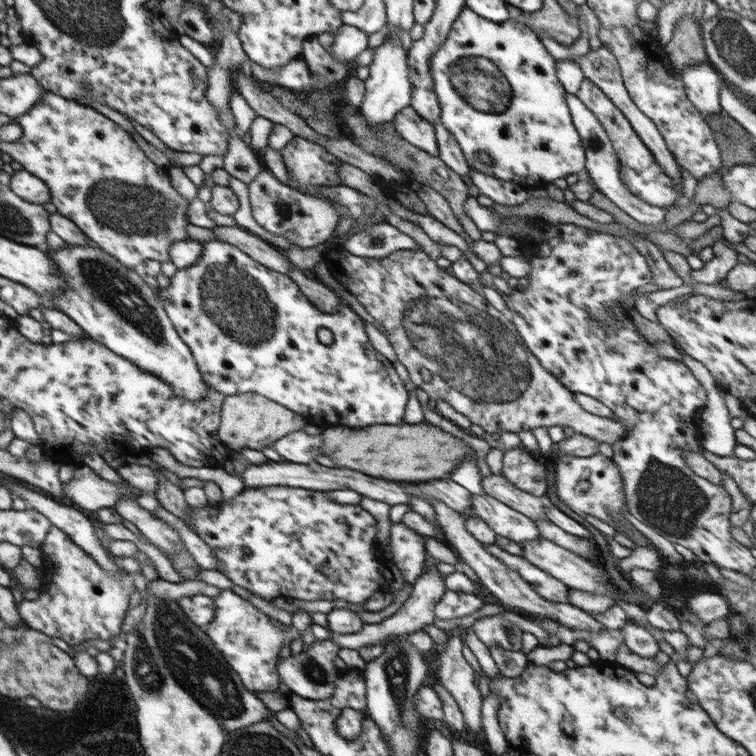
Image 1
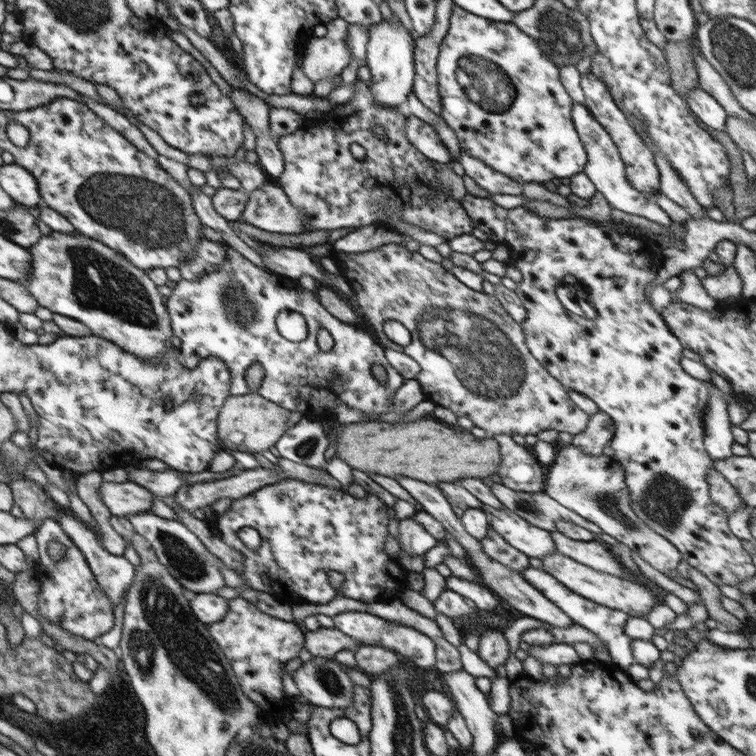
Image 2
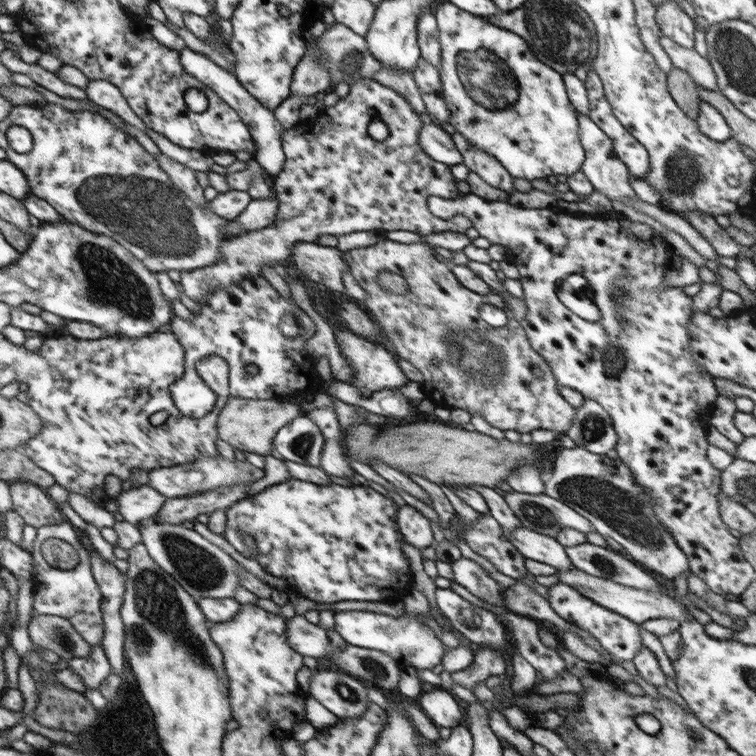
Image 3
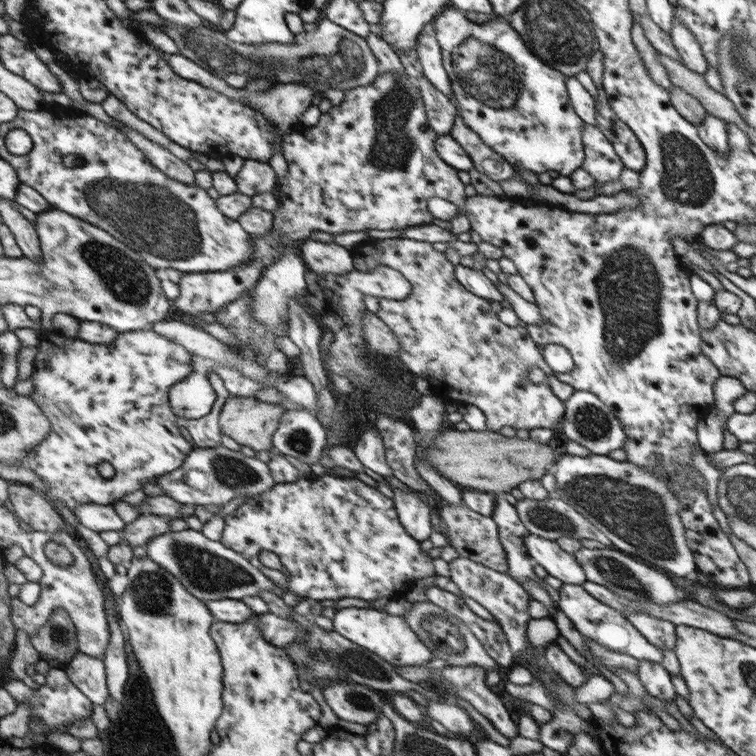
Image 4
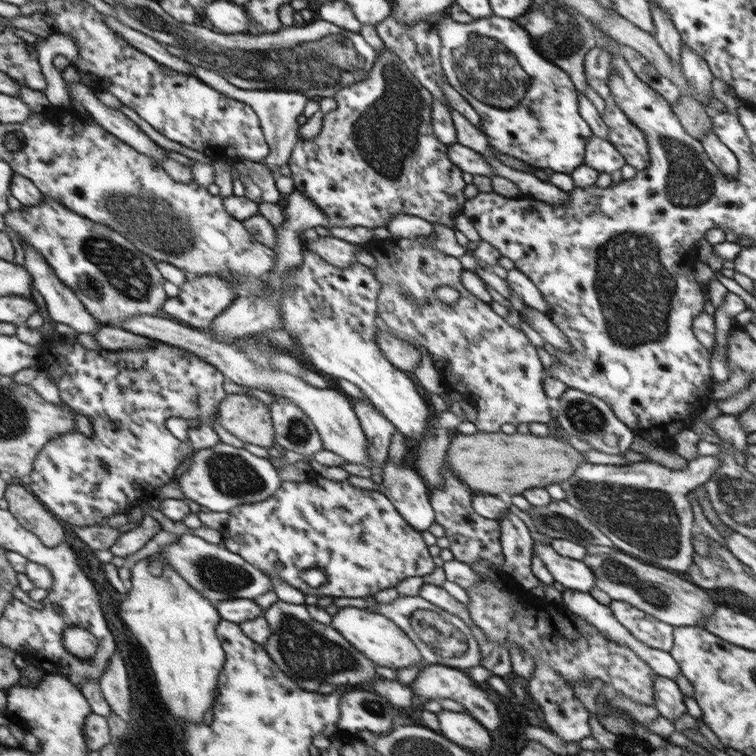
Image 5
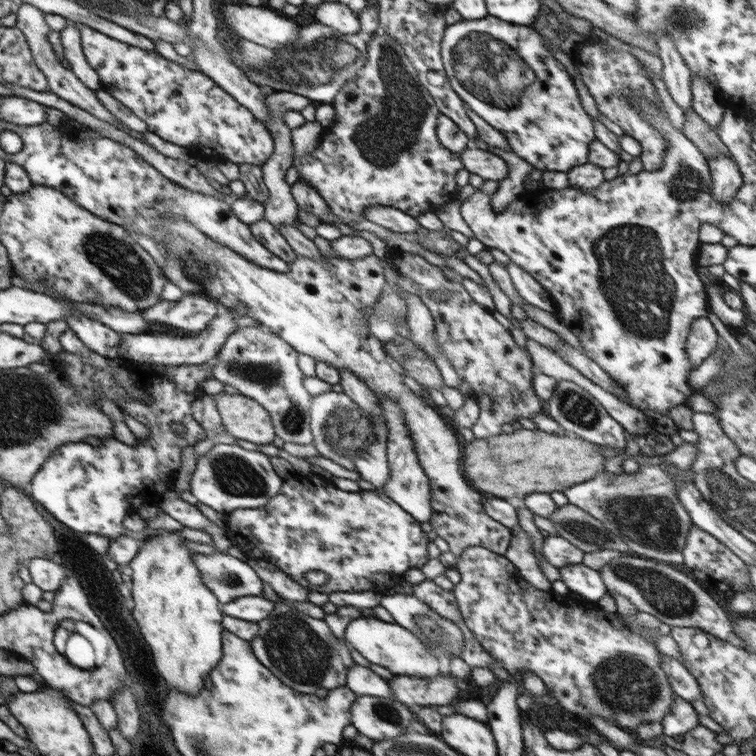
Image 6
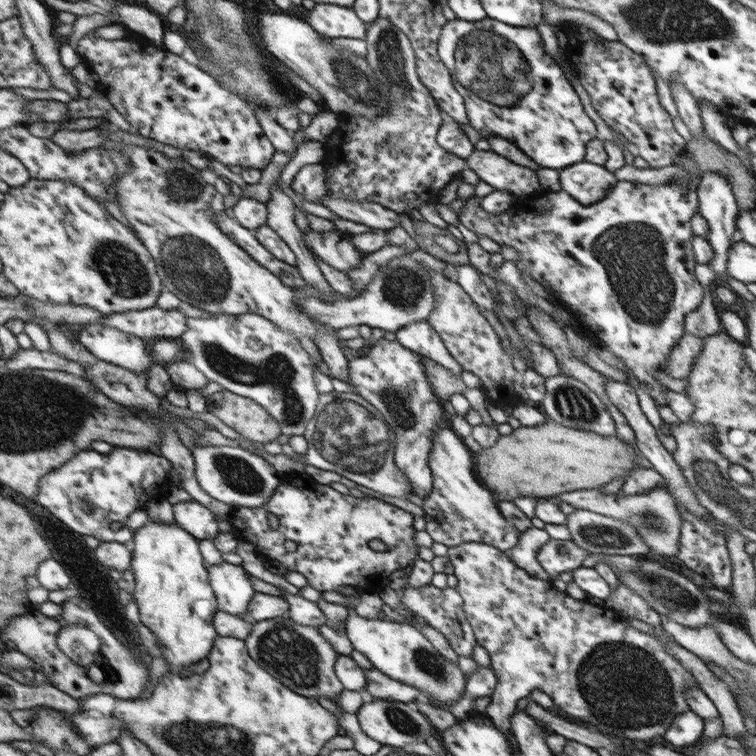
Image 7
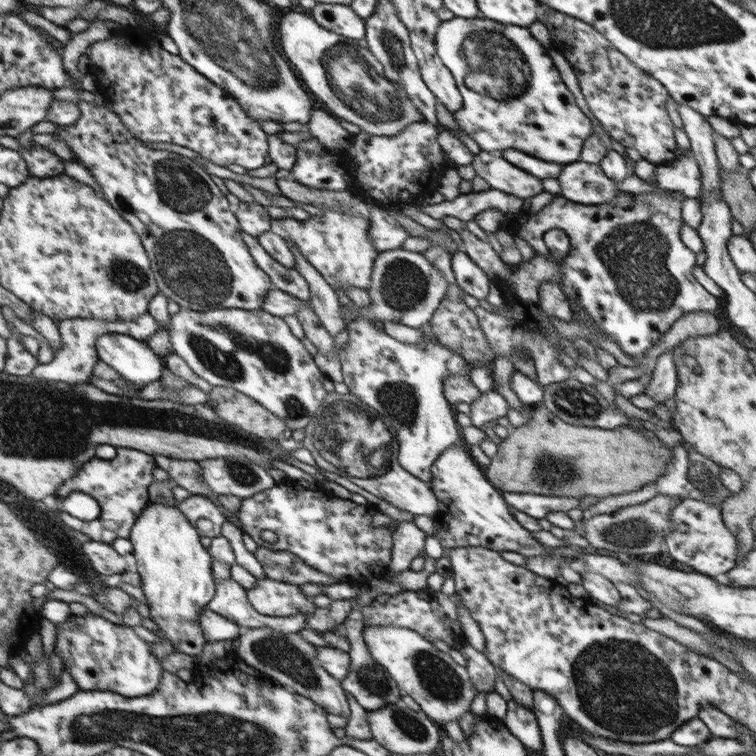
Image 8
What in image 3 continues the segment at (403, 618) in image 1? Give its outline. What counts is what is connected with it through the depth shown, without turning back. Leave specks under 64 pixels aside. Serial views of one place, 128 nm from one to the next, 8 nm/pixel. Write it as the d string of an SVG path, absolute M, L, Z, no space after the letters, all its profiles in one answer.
M304 615L286 619L286 644L298 654L312 656L319 661L331 652L326 630L309 622Z

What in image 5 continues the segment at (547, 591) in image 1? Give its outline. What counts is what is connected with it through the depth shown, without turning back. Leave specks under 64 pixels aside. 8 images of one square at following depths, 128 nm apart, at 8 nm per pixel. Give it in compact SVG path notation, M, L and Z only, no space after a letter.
M566 588L561 593L563 596L563 604L566 605L570 611L574 611L576 615L594 625L594 627L596 627L602 635L608 637L608 639L612 639L612 641L622 645L628 645L630 649L636 651L636 653L640 655L640 658L646 661L657 675L664 676L665 678L674 681L678 678L678 675L681 673L681 669L678 667L676 659L672 658L670 652L650 648L650 646L646 646L644 642L640 642L638 638L632 636L632 634L630 634L630 632L626 630L626 628L616 620L616 618L614 618L613 612L609 606L600 604L600 602L598 602L590 593L580 592L570 588Z

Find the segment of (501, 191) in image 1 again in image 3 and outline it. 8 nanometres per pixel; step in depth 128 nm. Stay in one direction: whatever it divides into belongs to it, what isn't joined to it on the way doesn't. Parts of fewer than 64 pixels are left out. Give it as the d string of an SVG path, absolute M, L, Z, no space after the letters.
M454 131L451 134L456 148L462 153L462 163L470 171L476 172L484 182L493 188L500 188L507 192L513 191L513 176L502 166L502 163L494 155L476 147L460 133Z

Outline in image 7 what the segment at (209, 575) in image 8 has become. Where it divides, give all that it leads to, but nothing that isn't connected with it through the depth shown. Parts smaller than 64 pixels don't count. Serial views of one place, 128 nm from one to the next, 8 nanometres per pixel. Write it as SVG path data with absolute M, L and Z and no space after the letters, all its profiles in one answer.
M148 520L134 533L131 569L134 573L134 600L138 604L141 621L156 635L162 657L170 666L170 674L180 675L182 667L196 665L203 658L209 658L218 632L212 626L217 611L217 598L208 579L208 566L200 553L199 539L189 534L176 522L162 524Z

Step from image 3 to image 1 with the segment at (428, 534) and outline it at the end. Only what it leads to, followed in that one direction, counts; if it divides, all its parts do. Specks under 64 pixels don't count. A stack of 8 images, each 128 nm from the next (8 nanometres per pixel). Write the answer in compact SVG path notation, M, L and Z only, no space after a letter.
M403 523L392 524L390 533L389 545L393 555L391 560L403 573L408 584L413 584L424 572L427 538L414 532Z

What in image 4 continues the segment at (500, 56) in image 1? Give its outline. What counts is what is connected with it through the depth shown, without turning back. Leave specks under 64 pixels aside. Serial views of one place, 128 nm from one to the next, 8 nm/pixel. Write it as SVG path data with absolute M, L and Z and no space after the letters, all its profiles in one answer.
M452 5L436 16L433 25L435 38L441 49L443 67L448 73L452 93L458 103L457 114L460 114L464 123L474 130L486 145L504 157L515 170L522 167L537 174L549 172L569 177L582 166L585 159L582 142L585 122L576 114L570 103L566 86L567 76L548 66L548 63L540 61L540 58L531 52L520 33L508 24L508 19L496 16L488 19L486 23L476 24L464 16L464 11Z

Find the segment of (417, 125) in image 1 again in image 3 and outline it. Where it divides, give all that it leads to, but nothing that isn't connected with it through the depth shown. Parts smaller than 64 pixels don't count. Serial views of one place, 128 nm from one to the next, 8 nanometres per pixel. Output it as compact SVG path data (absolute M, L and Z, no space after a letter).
M432 122L422 124L420 147L432 159L449 167L454 164L462 164L462 153L456 148L451 134Z

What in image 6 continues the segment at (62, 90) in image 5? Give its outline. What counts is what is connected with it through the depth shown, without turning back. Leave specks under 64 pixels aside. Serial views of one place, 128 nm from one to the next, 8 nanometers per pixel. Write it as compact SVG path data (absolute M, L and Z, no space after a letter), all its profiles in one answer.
M72 22L60 32L62 46L64 47L64 57L70 63L71 71L82 81L90 90L101 89L101 82L98 73L90 67L85 60L83 49L81 48L80 29Z

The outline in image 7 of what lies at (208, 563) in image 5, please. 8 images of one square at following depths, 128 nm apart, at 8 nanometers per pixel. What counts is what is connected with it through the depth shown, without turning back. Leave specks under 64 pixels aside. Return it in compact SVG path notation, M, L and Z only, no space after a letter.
M222 562L208 566L208 579L217 598L218 611L230 612L253 622L246 610L256 590L252 588L250 574L241 565Z

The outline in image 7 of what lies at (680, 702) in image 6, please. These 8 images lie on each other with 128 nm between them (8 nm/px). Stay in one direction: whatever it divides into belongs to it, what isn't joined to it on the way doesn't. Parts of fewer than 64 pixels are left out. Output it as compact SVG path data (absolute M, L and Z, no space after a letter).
M692 710L682 712L672 726L663 734L664 740L671 742L674 746L689 746L694 744L702 735L704 730L703 718Z

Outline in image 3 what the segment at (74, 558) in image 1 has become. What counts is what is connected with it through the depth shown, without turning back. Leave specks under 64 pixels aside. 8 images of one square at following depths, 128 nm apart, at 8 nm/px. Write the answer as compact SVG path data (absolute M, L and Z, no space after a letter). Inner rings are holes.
M56 524L45 525L37 529L38 534L34 540L32 546L31 555L35 562L35 568L38 568L38 578L36 580L36 590L34 593L34 602L30 616L54 616L66 618L72 623L72 626L78 631L78 634L92 646L101 644L104 636L106 636L106 627L102 622L102 596L100 596L100 590L92 578L92 572L90 572L90 556L88 556L88 550L84 550L84 546L80 544L74 528L70 524ZM48 538L60 538L65 540L68 544L76 549L80 562L73 569L63 570L52 567L46 563L40 548L44 540Z

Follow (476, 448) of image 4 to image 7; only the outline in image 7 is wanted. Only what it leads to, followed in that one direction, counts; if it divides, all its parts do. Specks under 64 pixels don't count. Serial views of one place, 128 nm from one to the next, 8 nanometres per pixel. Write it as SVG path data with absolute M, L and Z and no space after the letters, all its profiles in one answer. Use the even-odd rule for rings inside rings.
M546 417L545 422L539 426L521 426L508 436L500 436L492 448L483 449L482 454L475 454L474 458L475 466L478 468L477 476L482 476L480 481L490 490L506 494L510 498L548 498L570 490L602 488L604 484L618 478L625 480L633 469L640 468L637 456L629 453L635 450L635 445L627 444L616 435L601 436L596 432L569 428ZM580 466L586 470L582 470Z

